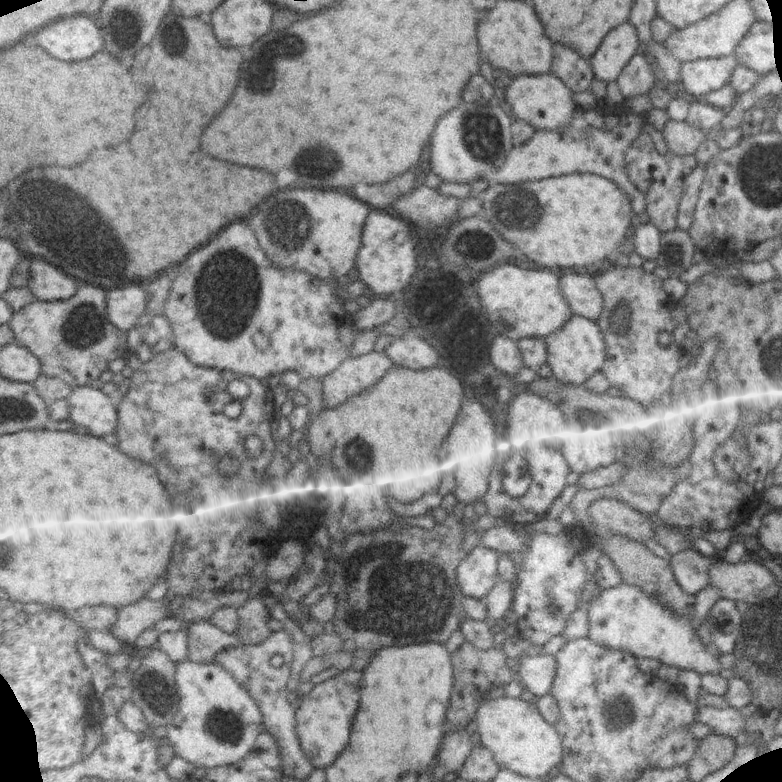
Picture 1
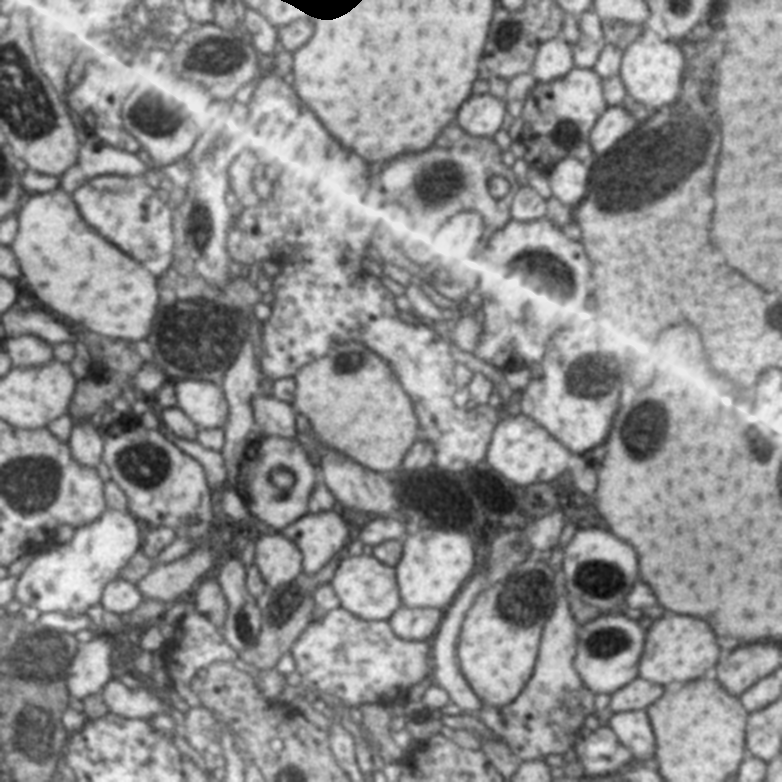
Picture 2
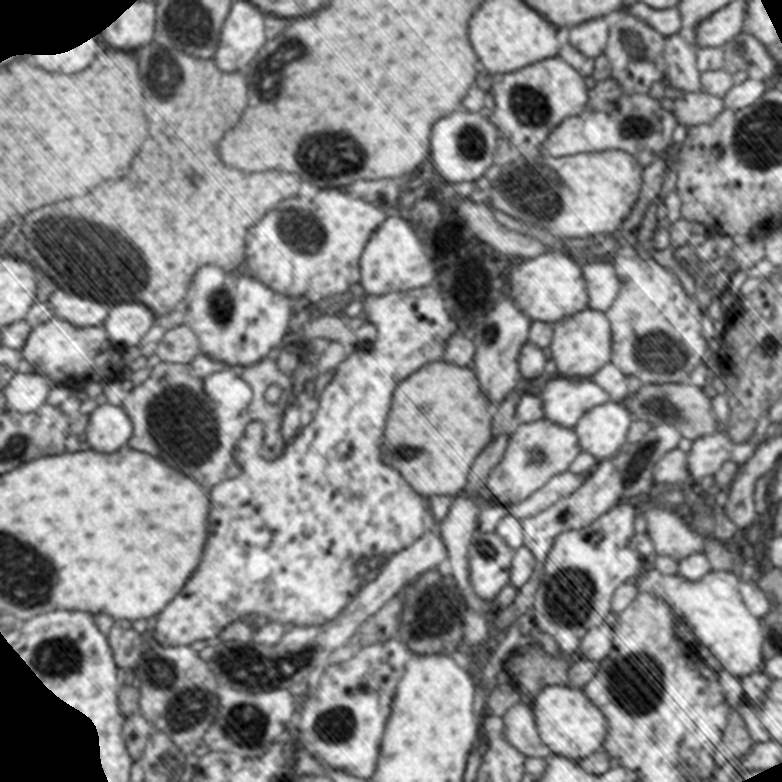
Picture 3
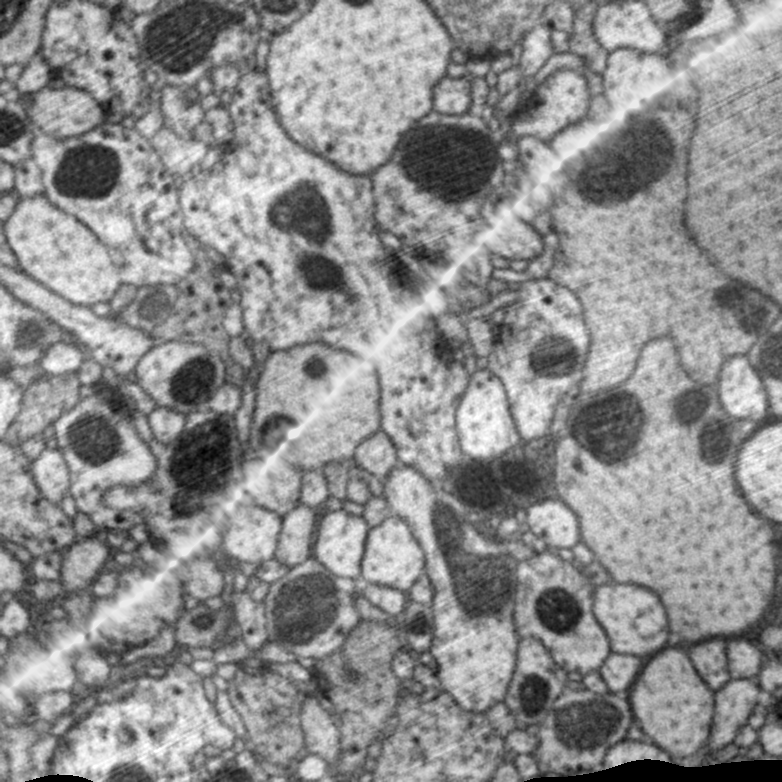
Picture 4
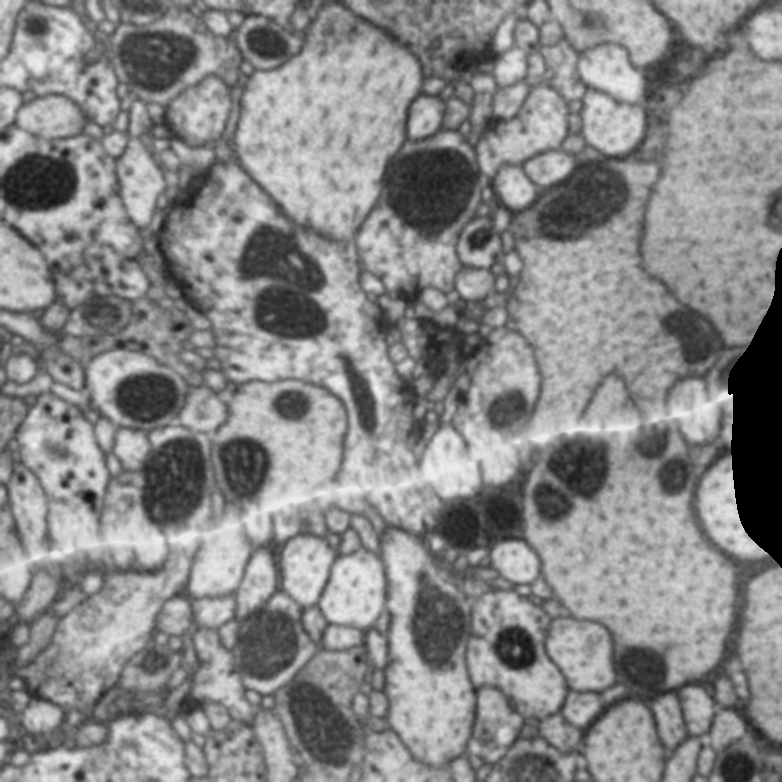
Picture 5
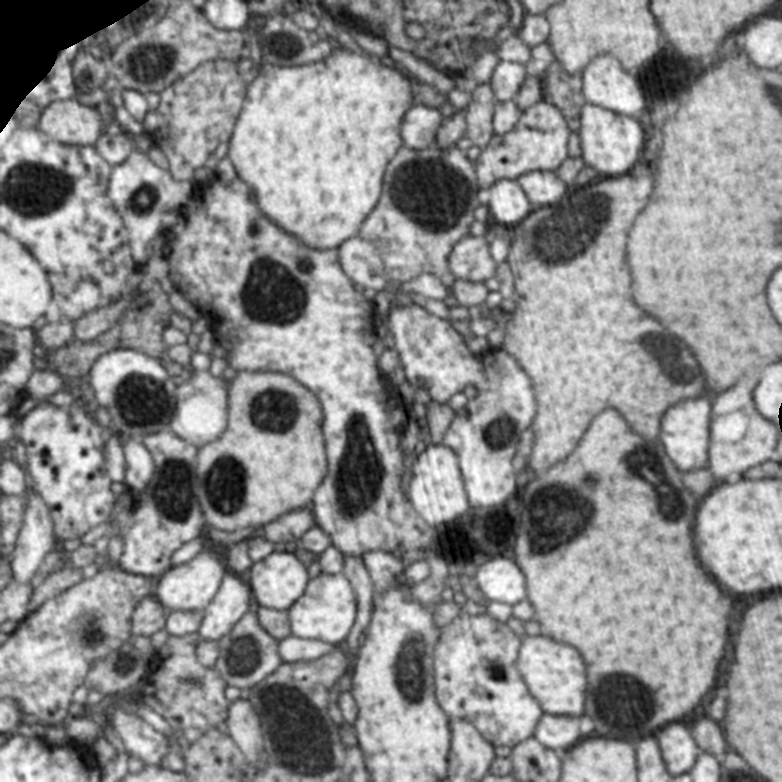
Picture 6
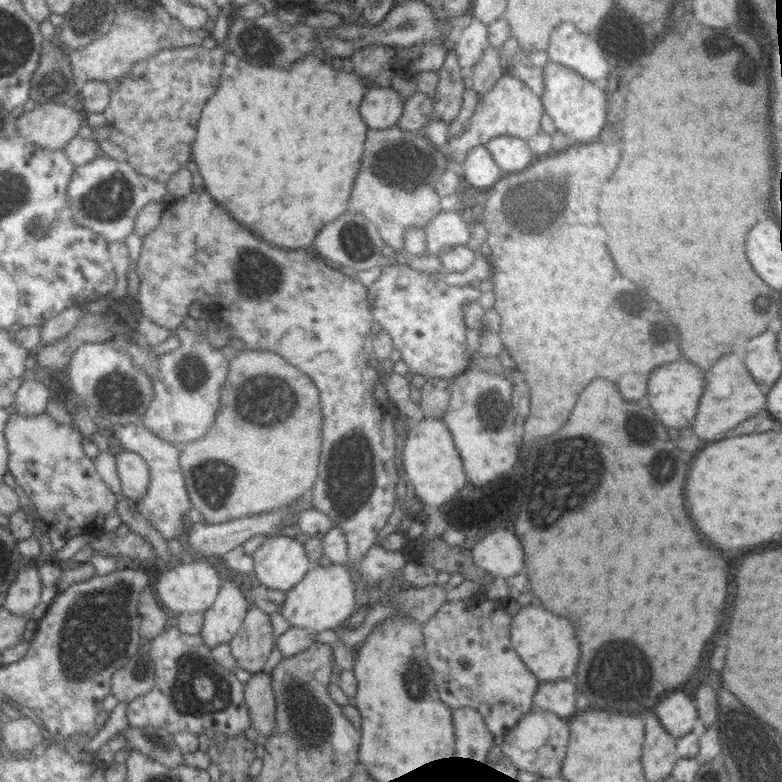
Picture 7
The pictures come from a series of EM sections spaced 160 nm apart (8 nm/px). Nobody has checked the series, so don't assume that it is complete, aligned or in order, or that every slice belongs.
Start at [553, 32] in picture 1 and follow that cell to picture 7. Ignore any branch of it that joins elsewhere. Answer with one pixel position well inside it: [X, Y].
[603, 761]

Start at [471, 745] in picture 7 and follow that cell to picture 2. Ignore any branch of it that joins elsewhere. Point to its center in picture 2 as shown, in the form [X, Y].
[545, 720]

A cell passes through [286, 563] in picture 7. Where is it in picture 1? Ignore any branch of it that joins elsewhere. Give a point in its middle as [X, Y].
[576, 351]

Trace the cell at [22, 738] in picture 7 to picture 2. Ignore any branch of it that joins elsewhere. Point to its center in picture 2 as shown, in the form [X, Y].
[140, 704]

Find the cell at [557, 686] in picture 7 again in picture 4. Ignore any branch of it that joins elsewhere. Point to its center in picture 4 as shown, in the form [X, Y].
[620, 670]

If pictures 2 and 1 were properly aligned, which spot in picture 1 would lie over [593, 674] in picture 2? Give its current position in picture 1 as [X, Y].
[575, 120]

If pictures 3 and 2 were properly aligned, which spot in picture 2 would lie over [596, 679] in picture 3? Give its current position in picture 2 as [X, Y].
[49, 454]

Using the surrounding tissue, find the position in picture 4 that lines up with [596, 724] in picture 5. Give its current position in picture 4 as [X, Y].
[635, 684]

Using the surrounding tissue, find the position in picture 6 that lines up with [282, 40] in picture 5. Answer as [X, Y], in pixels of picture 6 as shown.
[293, 39]

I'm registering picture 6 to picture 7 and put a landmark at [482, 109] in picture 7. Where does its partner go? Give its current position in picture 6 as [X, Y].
[505, 143]

